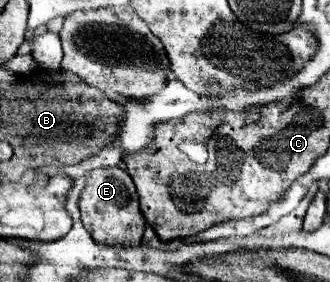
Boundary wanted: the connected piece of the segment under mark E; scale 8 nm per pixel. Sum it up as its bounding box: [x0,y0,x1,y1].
[80,167,146,245]

